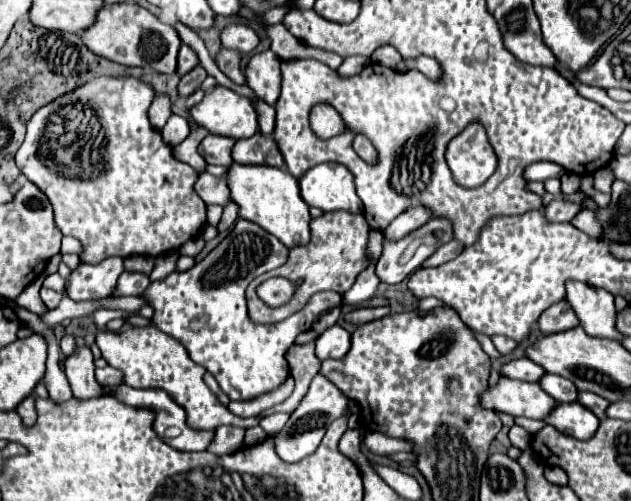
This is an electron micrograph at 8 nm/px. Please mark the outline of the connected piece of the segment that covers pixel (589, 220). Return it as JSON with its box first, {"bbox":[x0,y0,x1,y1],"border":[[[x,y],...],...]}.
{"bbox":[572,210,602,238],"border":[[[582,210],[574,220],[572,224],[576,228],[580,228],[582,232],[586,232],[588,236],[592,238],[600,238],[602,236],[602,230],[600,230],[600,222],[596,220],[596,212],[594,210]]]}

